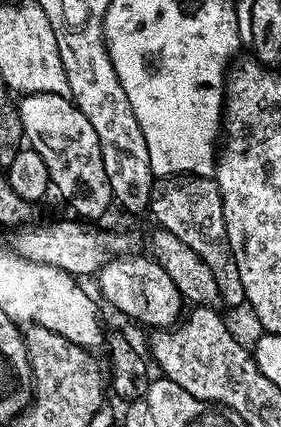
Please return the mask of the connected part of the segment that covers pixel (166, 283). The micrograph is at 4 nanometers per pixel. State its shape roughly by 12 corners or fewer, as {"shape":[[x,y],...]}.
{"shape":[[116,256],[96,281],[105,301],[167,329],[184,300],[149,256]]}

